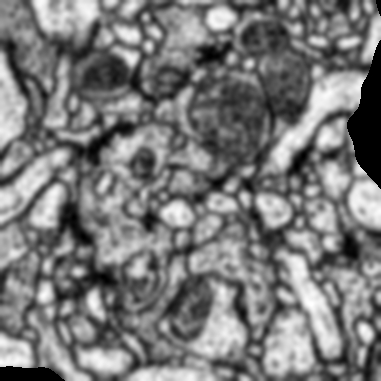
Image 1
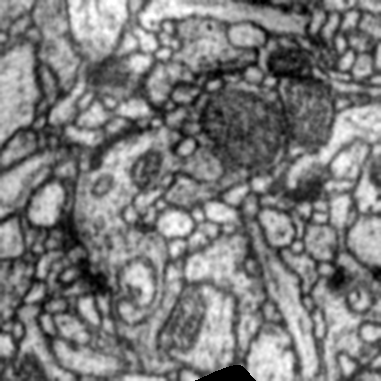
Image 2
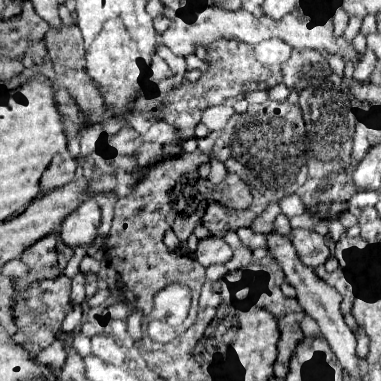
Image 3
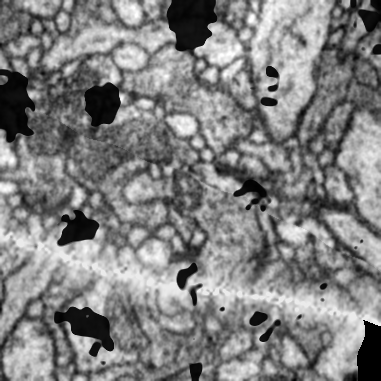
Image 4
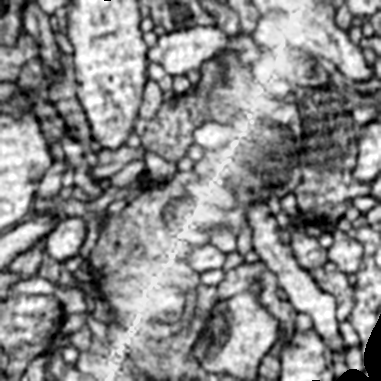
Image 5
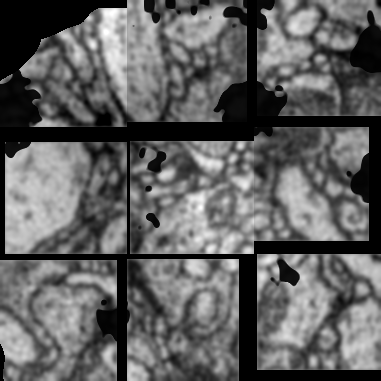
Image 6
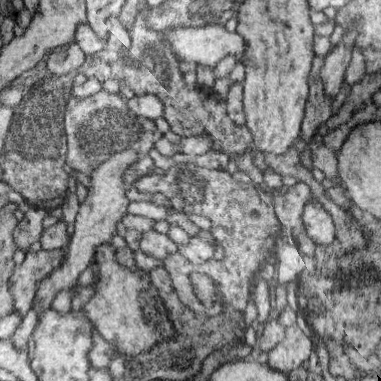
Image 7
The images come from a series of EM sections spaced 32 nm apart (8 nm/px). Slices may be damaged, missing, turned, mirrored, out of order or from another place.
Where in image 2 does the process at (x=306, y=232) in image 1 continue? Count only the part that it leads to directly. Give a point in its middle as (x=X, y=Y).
(x=304, y=264)

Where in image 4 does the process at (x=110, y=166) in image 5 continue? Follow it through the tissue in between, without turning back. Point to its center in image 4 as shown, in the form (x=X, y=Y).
(x=276, y=158)

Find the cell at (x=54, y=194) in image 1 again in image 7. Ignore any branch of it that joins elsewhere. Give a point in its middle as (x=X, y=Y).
(x=320, y=226)

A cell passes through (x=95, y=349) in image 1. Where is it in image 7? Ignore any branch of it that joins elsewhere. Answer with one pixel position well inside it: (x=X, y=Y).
(x=296, y=347)

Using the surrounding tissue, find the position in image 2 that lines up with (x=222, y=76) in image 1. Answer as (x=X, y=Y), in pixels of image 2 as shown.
(x=241, y=90)

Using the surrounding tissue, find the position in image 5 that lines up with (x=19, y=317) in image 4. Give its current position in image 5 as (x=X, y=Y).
(x=319, y=334)

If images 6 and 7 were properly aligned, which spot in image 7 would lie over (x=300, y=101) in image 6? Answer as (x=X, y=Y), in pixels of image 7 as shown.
(x=101, y=120)

